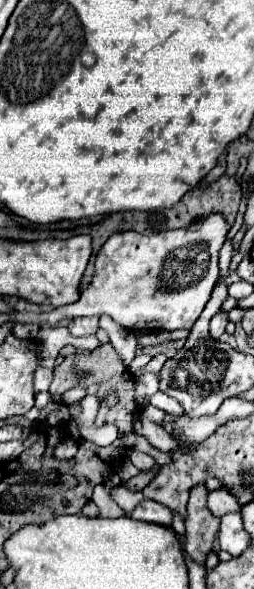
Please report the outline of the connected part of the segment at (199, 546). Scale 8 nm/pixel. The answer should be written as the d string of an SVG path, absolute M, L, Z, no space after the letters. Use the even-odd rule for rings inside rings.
M197 485L191 489L191 497L187 503L187 553L199 565L205 563L207 553L211 551L213 539L219 531L219 519L213 517L207 509L207 493L197 493Z

